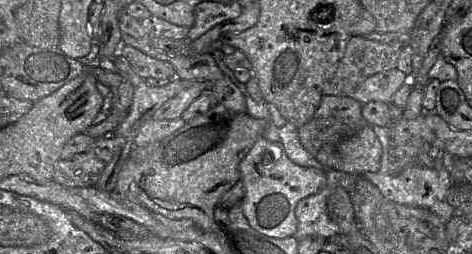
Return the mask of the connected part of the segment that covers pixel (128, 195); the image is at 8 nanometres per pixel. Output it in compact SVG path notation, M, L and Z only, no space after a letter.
M217 105L208 112L185 122L178 130L153 145L153 152L141 162L128 159L117 176L112 192L121 198L138 204L154 214L168 219L190 219L196 228L207 232L220 232L213 211L223 194L241 178L239 164L255 142L263 137L267 120L250 116L247 112L236 113Z

